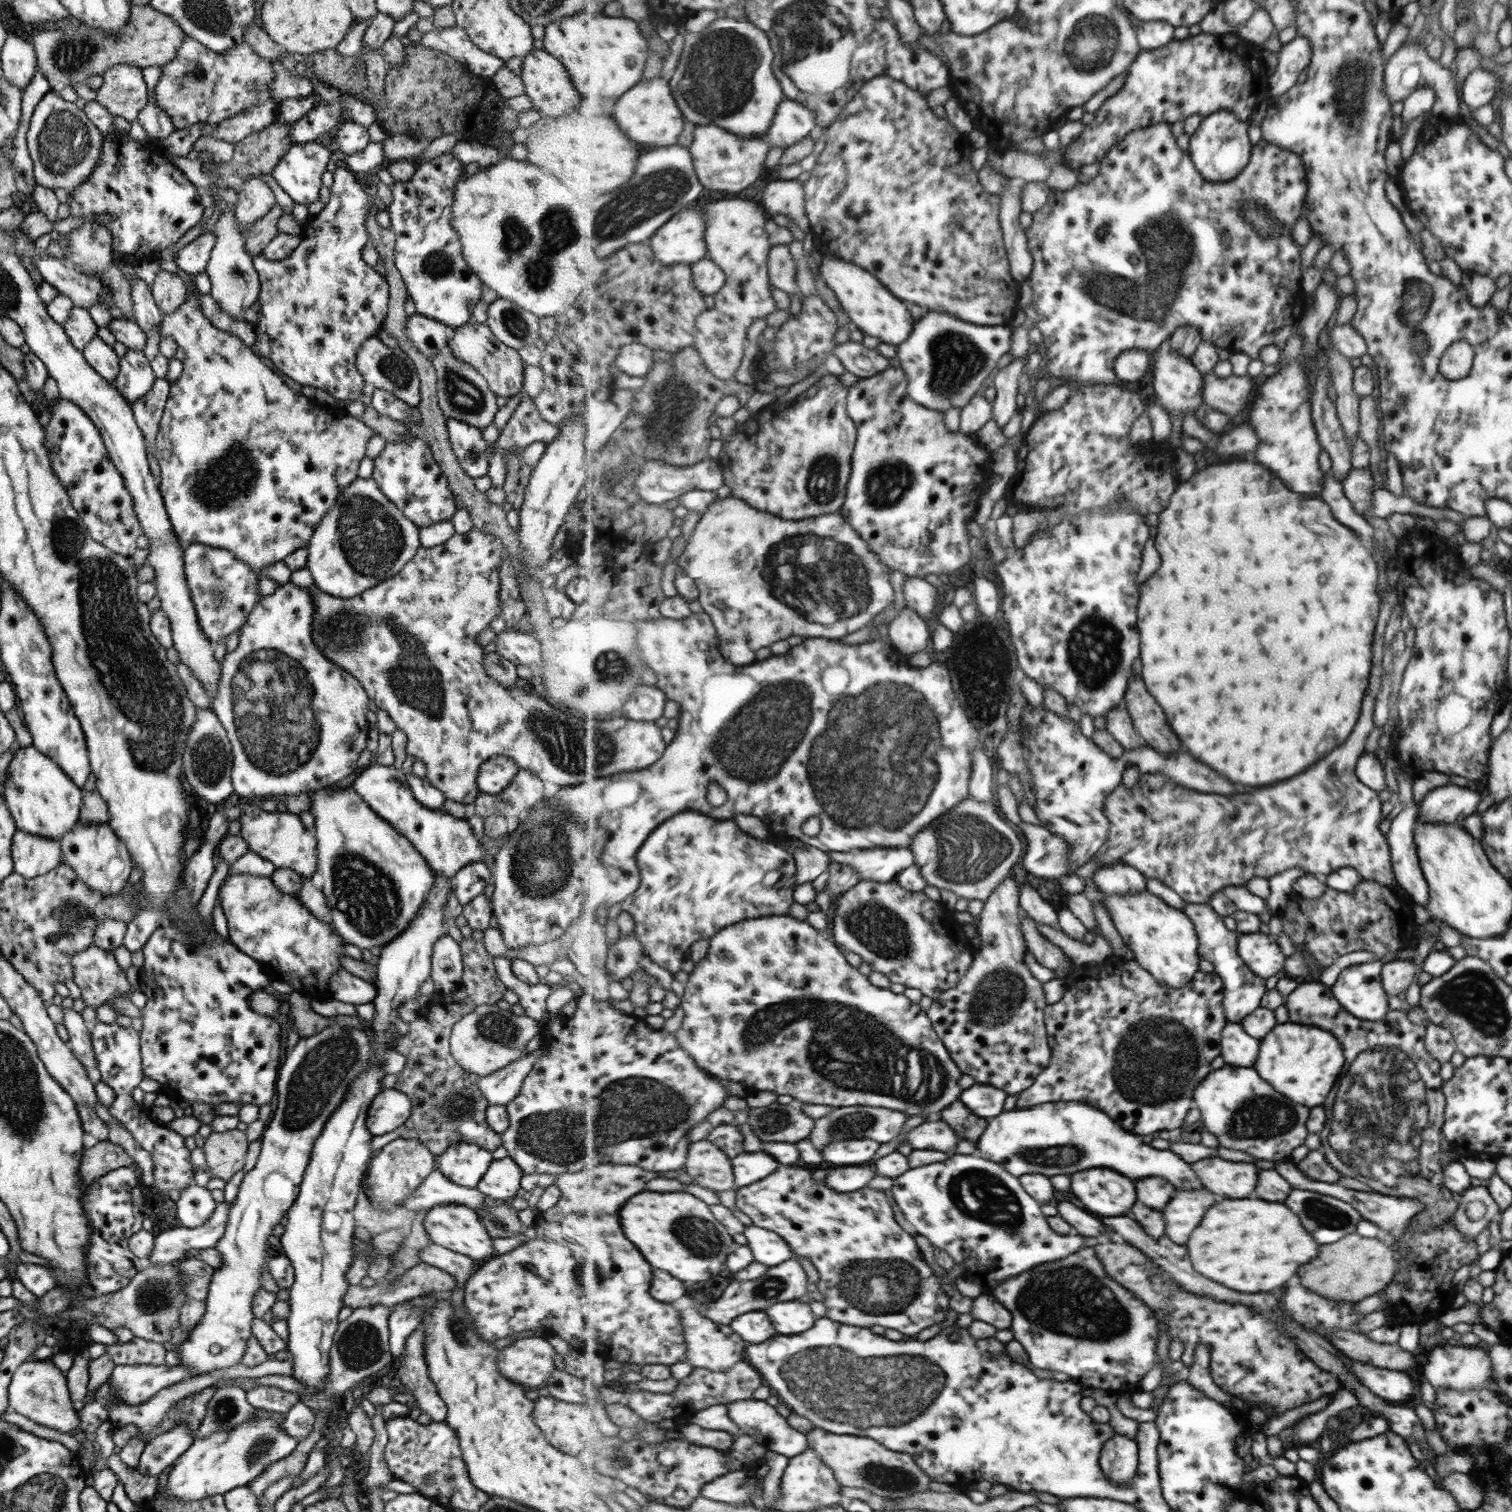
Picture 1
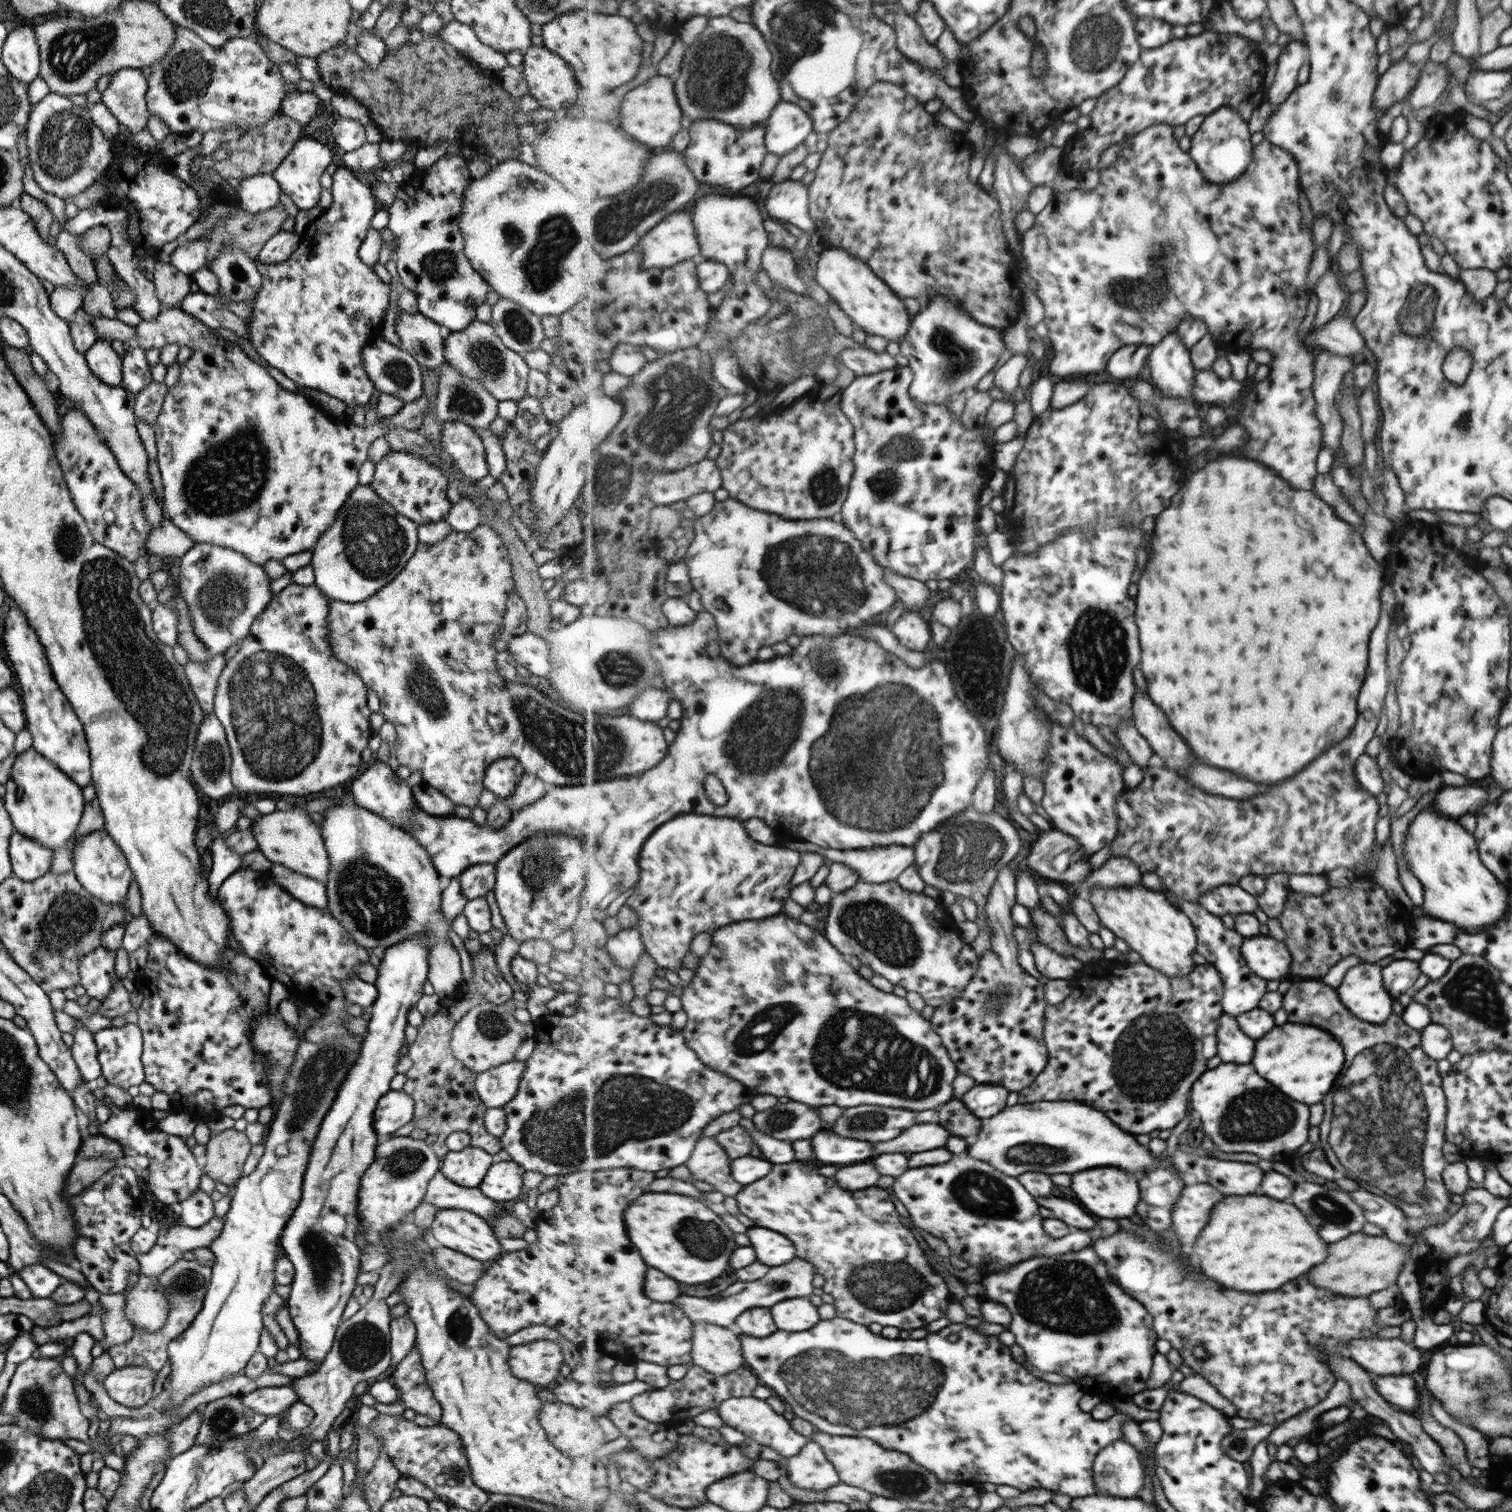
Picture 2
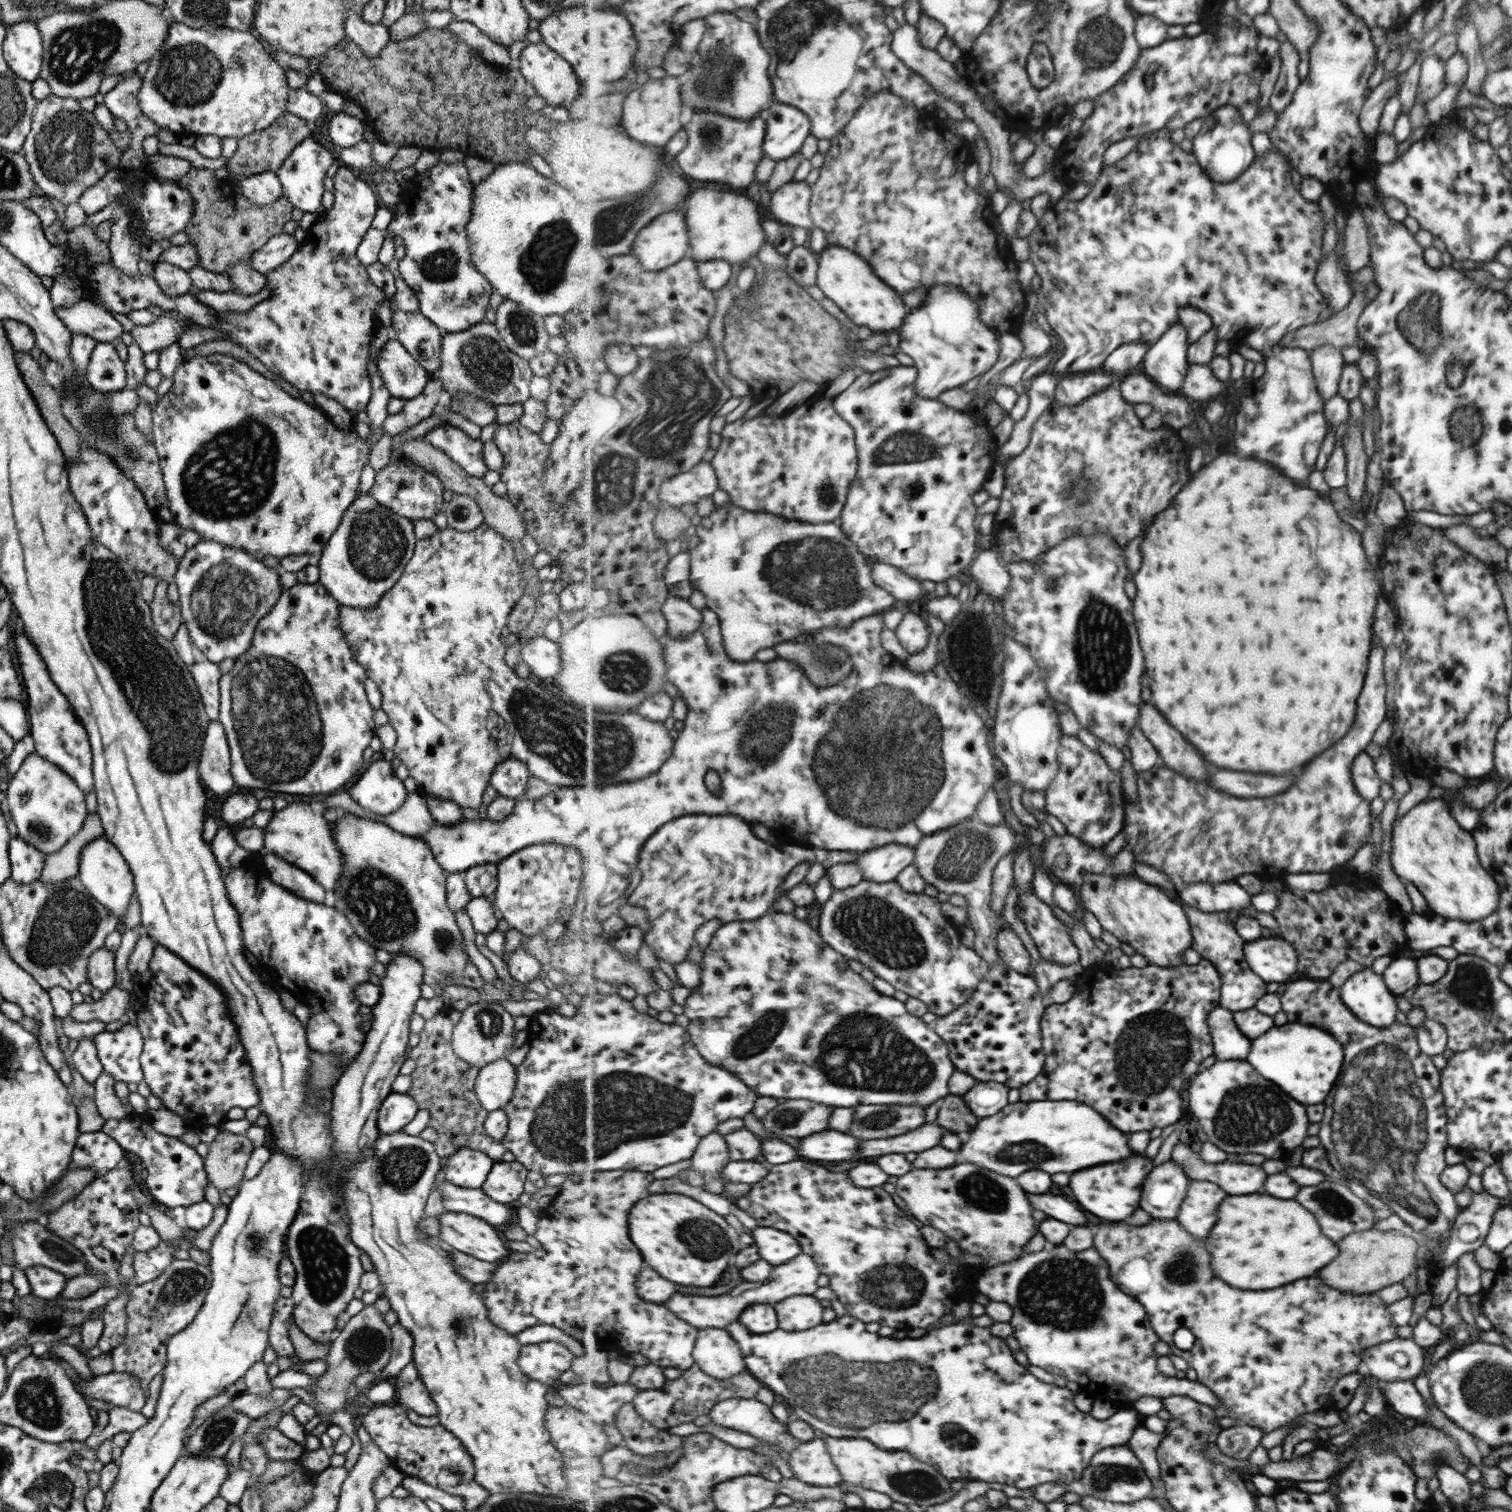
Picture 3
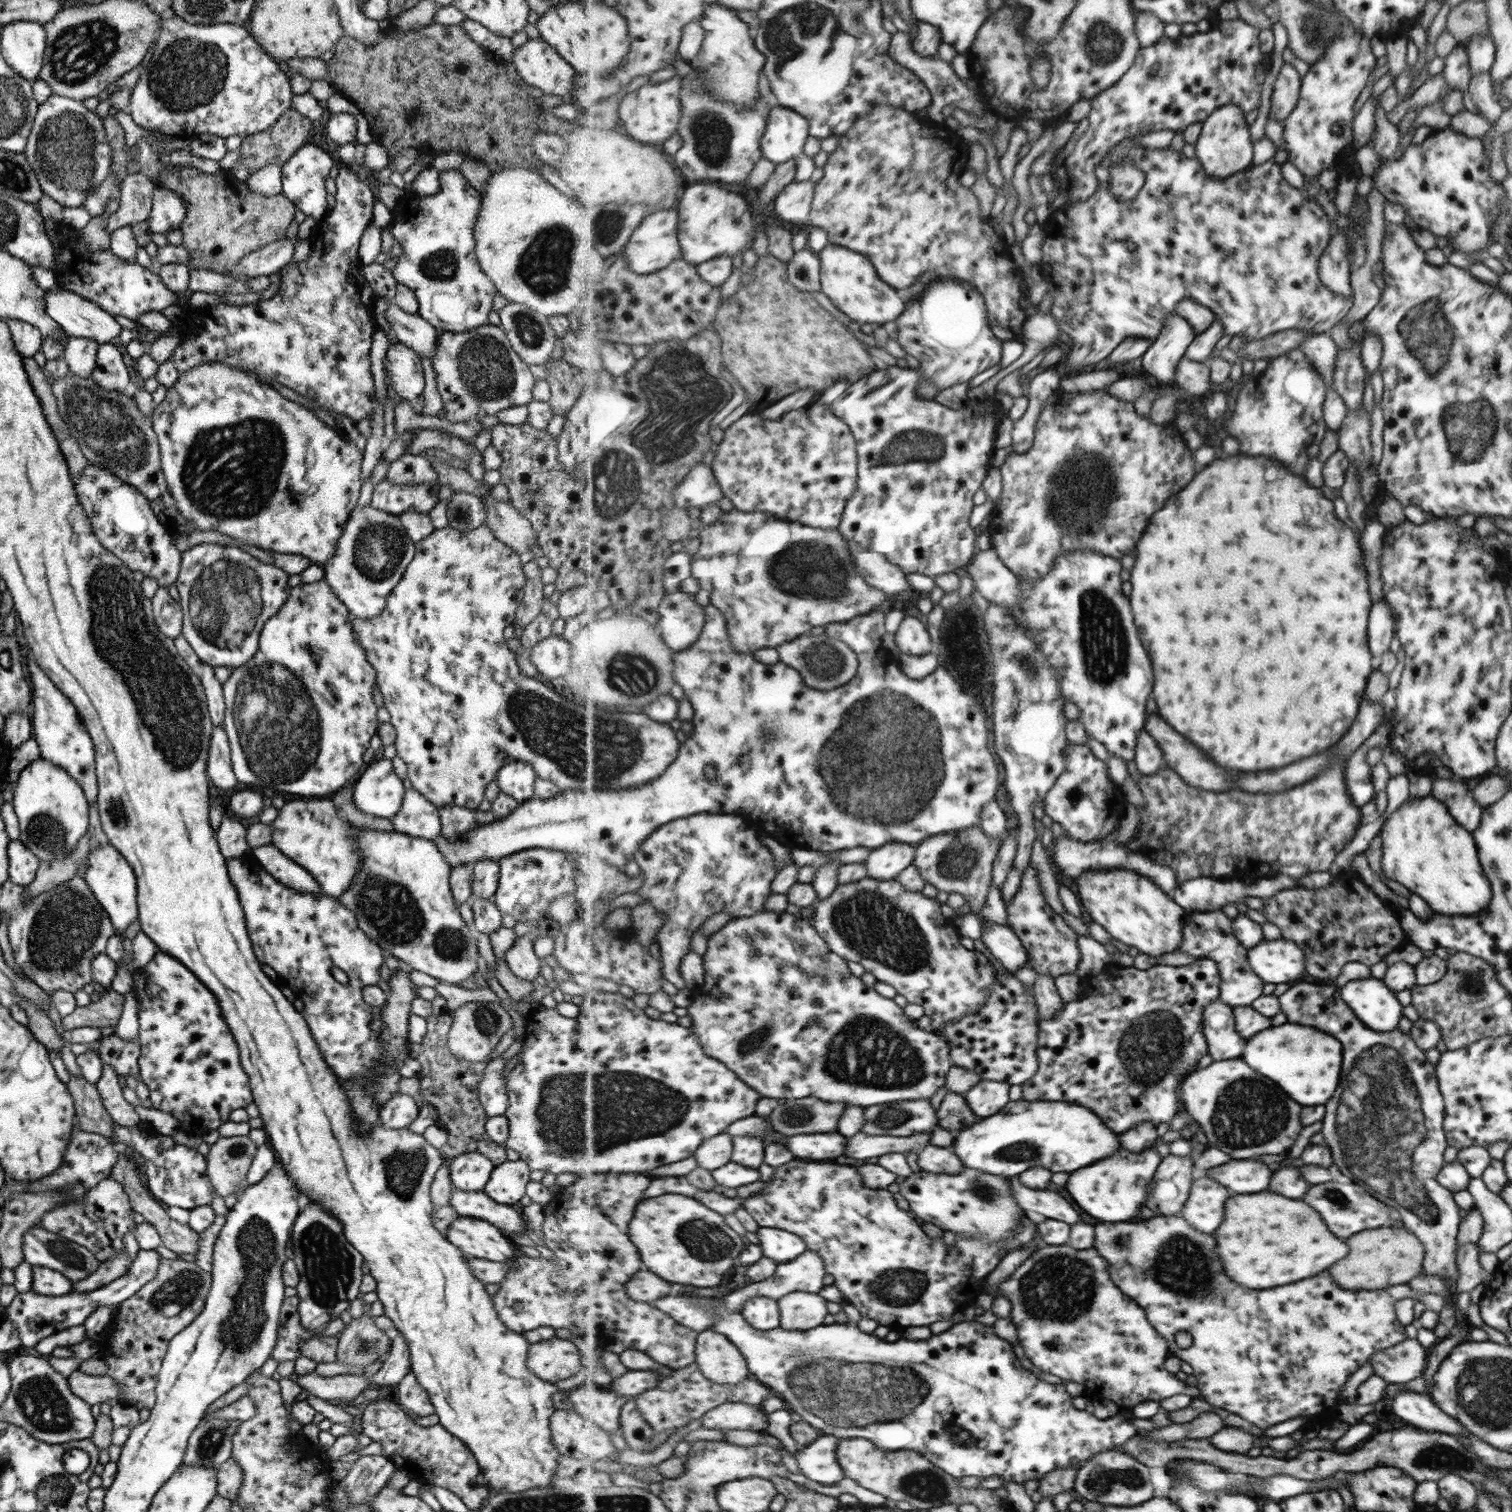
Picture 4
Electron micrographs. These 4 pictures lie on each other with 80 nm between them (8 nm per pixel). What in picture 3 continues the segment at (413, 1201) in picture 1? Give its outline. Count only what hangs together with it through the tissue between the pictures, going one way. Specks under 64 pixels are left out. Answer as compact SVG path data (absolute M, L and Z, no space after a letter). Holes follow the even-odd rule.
M445 1180L445 1182L437 1184L435 1189L441 1193L444 1211L467 1213L496 1228L516 1222L513 1206L493 1202L480 1188L459 1188Z

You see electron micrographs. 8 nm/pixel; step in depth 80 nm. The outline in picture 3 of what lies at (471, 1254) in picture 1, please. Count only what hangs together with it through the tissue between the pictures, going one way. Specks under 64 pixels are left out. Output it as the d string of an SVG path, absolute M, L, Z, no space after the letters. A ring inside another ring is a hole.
M444 1212L439 1216L437 1239L443 1245L477 1260L499 1262L511 1252L498 1228L463 1212Z

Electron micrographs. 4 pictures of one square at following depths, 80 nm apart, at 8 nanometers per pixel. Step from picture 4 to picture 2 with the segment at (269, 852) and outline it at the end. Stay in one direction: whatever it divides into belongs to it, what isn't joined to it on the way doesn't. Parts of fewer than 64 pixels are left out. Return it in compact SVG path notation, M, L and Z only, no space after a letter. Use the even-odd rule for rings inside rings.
M279 862L271 864L269 877L274 883L281 885L295 900L319 910L326 908L326 890L323 884L317 883L315 878L297 874Z

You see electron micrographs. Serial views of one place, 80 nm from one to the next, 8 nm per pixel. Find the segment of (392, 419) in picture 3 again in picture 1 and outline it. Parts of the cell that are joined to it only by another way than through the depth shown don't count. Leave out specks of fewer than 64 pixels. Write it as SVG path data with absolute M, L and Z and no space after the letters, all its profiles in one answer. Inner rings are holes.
M198 292L189 293L183 304L180 304L171 314L162 314L162 321L157 330L159 340L161 338L173 338L176 346L185 353L182 361L182 371L177 377L177 390L175 381L170 383L168 398L162 410L162 417L155 437L154 457L160 470L161 482L158 489L161 493L164 509L166 510L172 530L178 538L178 543L184 549L191 543L199 543L218 549L227 549L233 556L244 562L255 574L264 574L266 566L279 562L291 554L294 550L306 548L307 541L324 516L326 510L331 508L342 490L355 480L358 462L365 456L365 442L375 434L372 428L365 426L359 419L344 414L333 416L327 411L319 411L309 404L308 398L301 393L291 390L283 383L281 377L275 375L253 352L243 345L243 342L214 327L203 316L198 303ZM414 313L409 315L405 321L405 336L411 348L417 348L417 352L424 354L429 360L432 354L444 352L446 343L453 335L454 328L422 317Z

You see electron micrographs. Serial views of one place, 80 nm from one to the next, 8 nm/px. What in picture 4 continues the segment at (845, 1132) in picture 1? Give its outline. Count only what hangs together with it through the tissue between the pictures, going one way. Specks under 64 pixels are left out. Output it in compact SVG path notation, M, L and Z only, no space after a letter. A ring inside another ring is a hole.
M929 1100L889 1102L864 1107L863 1132L873 1136L910 1137L931 1132L939 1124L937 1110Z

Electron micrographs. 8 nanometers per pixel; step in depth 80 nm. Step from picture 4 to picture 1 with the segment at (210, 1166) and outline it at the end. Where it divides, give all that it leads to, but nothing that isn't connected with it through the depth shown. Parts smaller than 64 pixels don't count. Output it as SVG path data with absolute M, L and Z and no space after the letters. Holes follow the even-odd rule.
M236 1128L225 1132L211 1131L202 1141L210 1176L226 1183L233 1174L242 1170L248 1145L244 1131Z

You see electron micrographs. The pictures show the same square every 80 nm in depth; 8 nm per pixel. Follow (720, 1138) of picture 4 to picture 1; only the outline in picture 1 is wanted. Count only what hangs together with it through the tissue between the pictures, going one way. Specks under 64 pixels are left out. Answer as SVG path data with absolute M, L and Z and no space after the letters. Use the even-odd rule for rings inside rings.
M702 1140L691 1144L689 1149L686 1173L702 1189L710 1189L714 1193L739 1189L733 1170L733 1162L729 1155L710 1140Z

